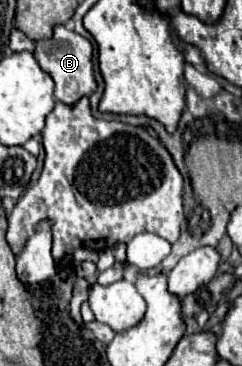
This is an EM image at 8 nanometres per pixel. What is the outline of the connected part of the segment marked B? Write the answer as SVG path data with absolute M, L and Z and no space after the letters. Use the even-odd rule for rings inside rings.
M63 29L61 39L45 39L35 43L35 57L43 71L47 71L55 81L55 97L65 105L73 105L81 95L91 95L95 91L93 79L93 47L91 43L75 31Z

